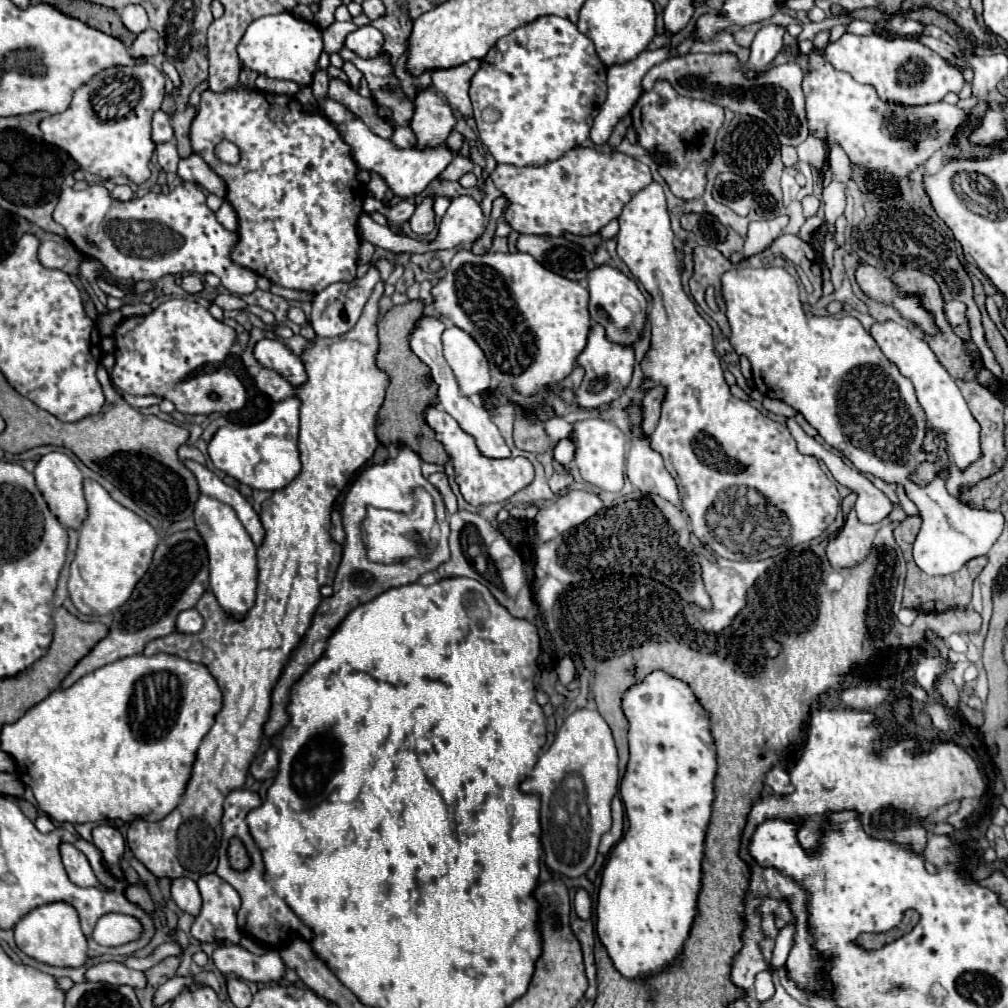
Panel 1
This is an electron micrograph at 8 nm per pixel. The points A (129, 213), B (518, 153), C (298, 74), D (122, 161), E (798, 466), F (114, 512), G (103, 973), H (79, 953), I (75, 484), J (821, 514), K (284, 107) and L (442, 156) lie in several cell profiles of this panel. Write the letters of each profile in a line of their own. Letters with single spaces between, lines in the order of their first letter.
A
B
C
D
E J
F
G
H
I
K
L

